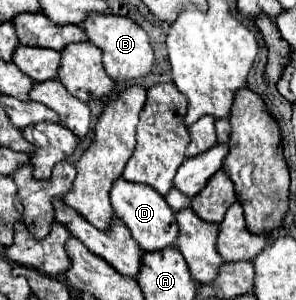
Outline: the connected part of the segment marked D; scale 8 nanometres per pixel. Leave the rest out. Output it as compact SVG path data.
M117 178L113 182L111 188L111 206L113 212L119 220L123 220L123 224L129 228L131 236L137 240L137 244L141 246L141 250L163 250L165 246L173 244L173 240L177 238L177 222L175 222L175 212L169 208L169 204L165 202L165 198L161 194L157 194L157 190L153 190L151 186L145 184L137 184L137 182L127 182L123 178Z

